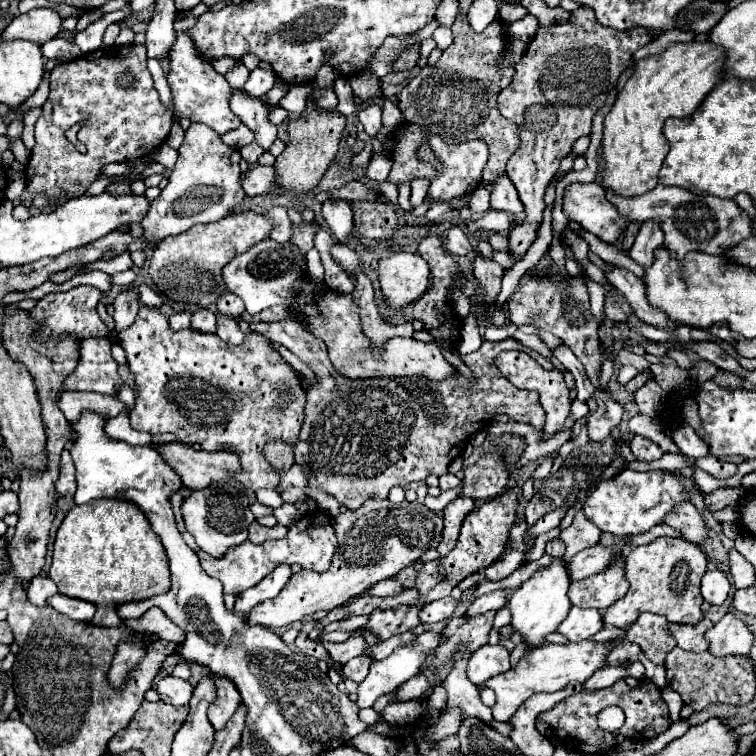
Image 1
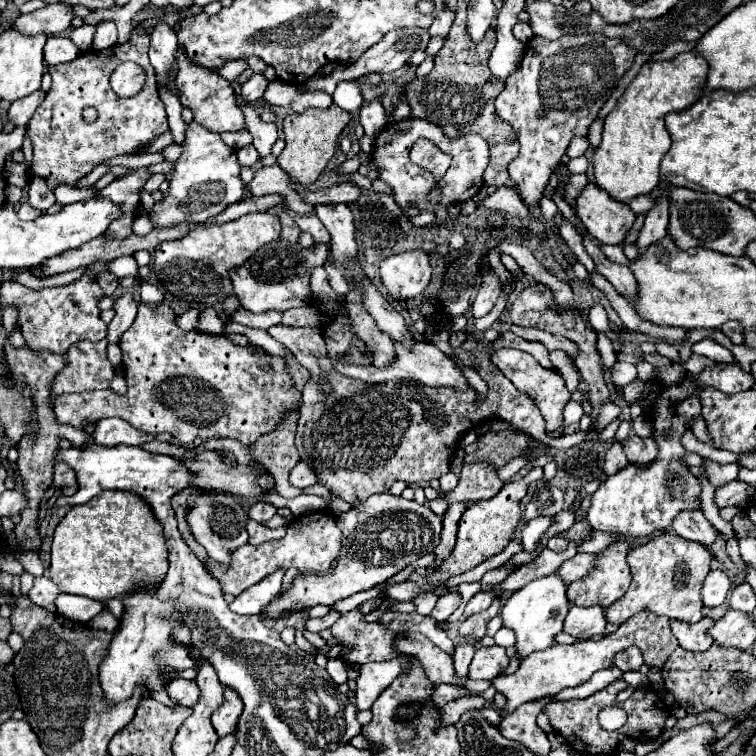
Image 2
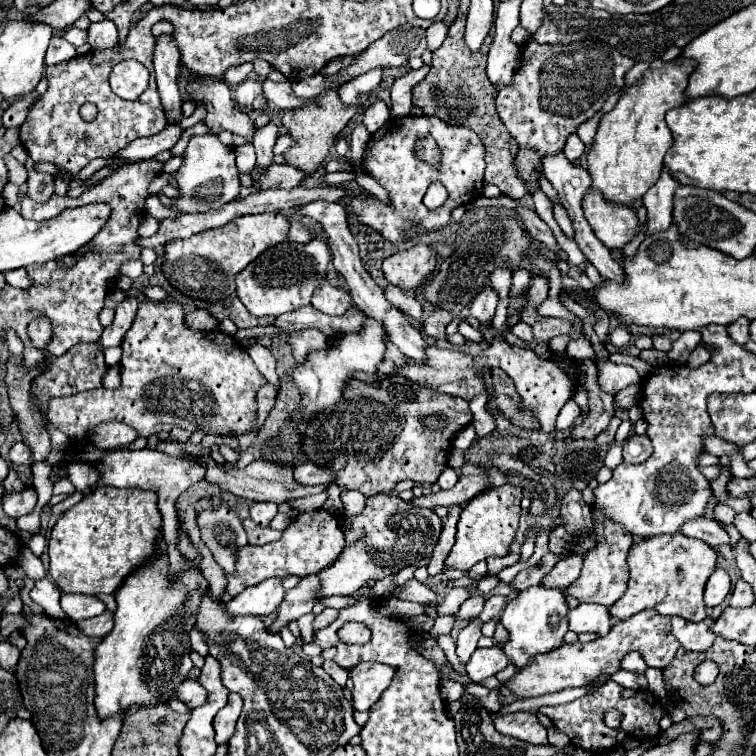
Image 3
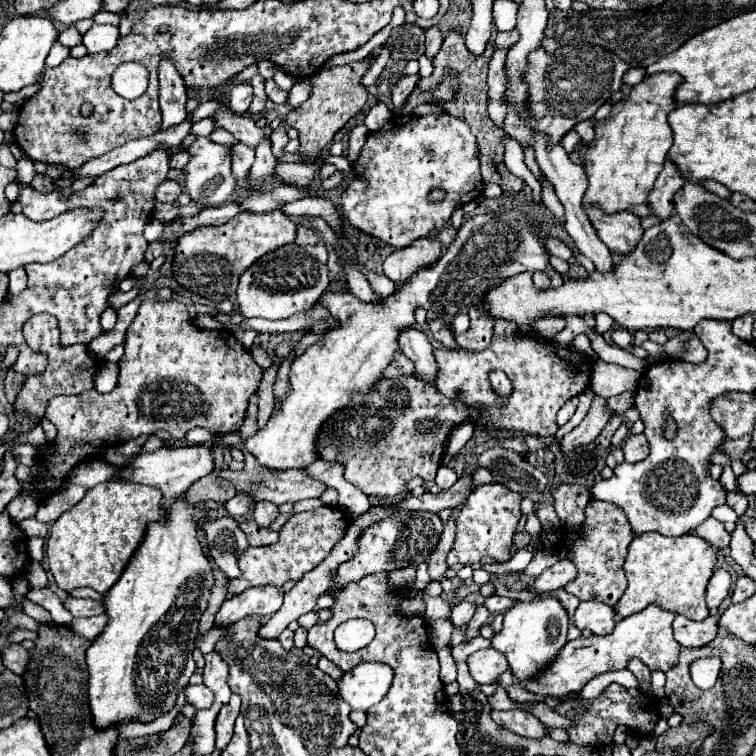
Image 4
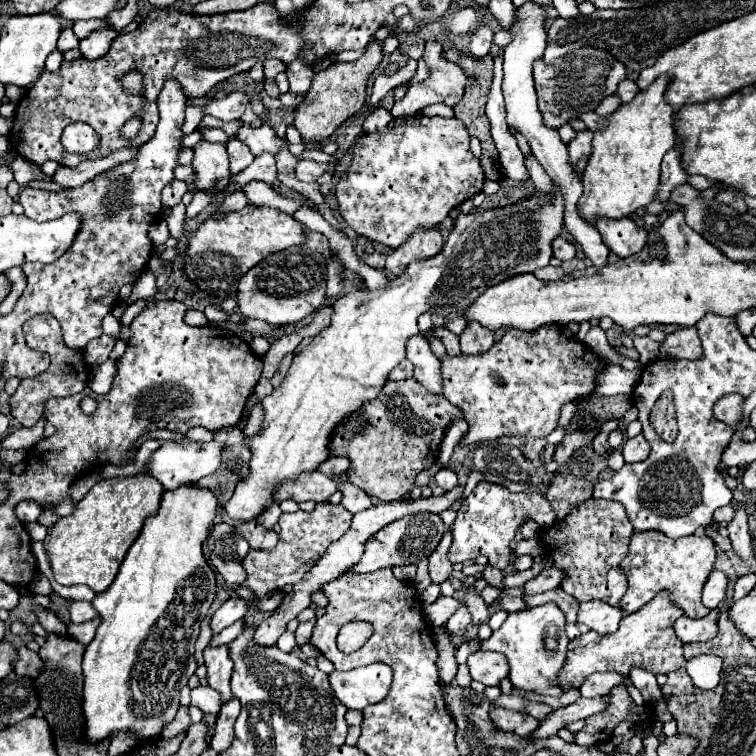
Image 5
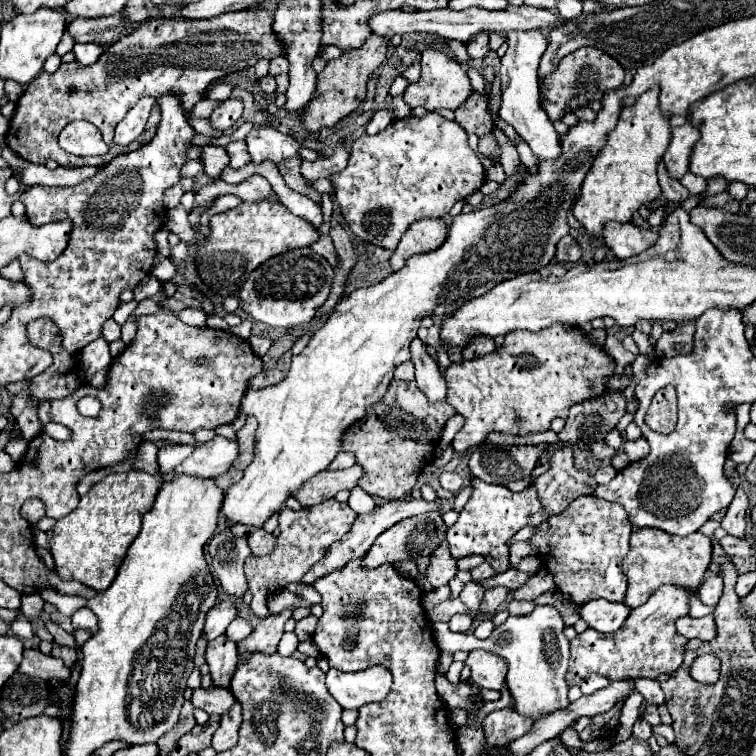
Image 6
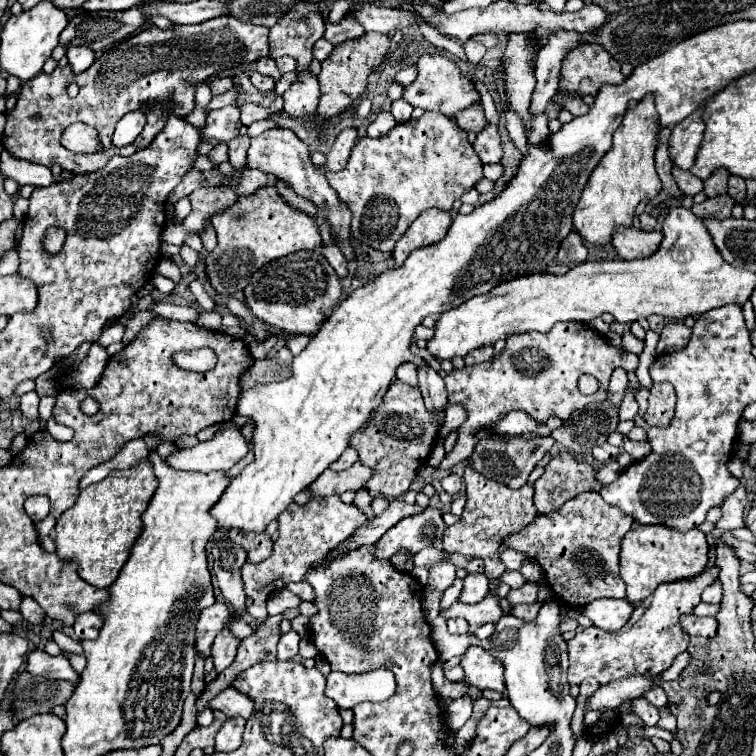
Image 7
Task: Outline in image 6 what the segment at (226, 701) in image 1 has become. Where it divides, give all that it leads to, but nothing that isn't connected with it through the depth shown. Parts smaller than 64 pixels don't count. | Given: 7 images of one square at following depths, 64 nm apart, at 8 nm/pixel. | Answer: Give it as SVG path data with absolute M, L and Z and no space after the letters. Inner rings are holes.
M236 702L224 716L220 716L220 726L212 736L212 748L216 752L230 750L238 742L240 722L242 722L242 712L240 712L240 704Z

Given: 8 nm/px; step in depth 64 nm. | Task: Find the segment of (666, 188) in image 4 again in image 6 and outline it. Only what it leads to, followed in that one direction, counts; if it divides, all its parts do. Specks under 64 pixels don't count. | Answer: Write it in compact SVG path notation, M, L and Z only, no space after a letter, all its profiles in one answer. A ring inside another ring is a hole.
M690 122L672 130L672 142L664 154L664 166L674 180L680 180L688 172L688 158L698 138L700 132Z

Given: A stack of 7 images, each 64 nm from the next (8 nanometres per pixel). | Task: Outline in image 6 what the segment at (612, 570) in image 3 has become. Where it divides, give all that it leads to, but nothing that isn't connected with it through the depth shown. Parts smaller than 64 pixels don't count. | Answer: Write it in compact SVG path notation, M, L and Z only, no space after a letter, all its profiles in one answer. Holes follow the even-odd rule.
M580 496L562 514L542 522L530 542L540 550L540 558L554 574L556 588L582 606L596 598L608 602L624 600L626 576L622 572L622 560L628 554L630 532L632 524L620 504L608 504L596 496Z

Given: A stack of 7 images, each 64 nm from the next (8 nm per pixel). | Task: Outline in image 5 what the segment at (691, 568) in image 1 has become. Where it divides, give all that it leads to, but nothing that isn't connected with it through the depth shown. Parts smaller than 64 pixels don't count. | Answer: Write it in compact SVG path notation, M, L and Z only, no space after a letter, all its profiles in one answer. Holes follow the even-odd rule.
M636 532L630 542L630 552L622 560L622 572L628 578L628 590L620 600L620 608L626 614L632 614L650 602L658 592L666 590L670 602L684 610L686 616L704 618L710 608L702 604L702 588L714 568L714 560L716 550L708 536L692 534L680 540L672 540L660 532Z

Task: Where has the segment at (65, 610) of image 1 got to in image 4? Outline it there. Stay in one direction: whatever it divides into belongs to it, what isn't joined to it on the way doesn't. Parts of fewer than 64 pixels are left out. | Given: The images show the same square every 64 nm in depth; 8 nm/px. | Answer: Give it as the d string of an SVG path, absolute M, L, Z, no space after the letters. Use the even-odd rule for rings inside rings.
M66 596L64 608L74 616L74 618L88 618L88 616L98 616L104 612L102 602L90 600L90 598L74 598Z

